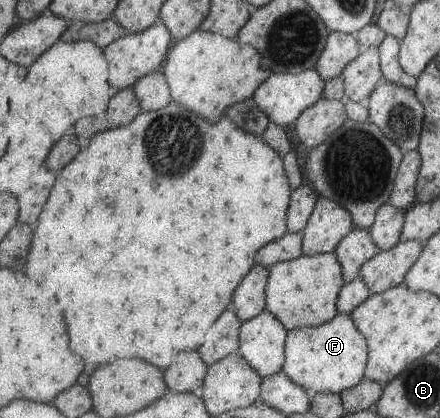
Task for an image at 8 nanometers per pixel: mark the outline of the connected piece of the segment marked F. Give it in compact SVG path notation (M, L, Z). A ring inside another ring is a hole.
M338 312L330 321L322 325L306 326L287 331L283 347L284 361L281 371L284 375L309 393L322 392L338 394L343 389L354 387L362 378L367 362L367 343L356 329L350 314Z

